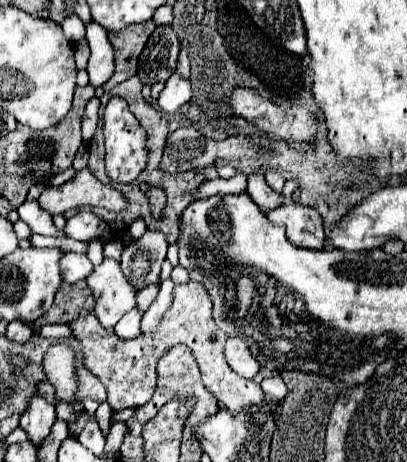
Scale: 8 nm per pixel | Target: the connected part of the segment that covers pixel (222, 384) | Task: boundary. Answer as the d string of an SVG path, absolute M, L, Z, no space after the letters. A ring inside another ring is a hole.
M183 283L173 289L173 303L167 309L167 313L161 317L161 323L151 333L141 333L135 339L121 339L115 335L113 329L107 329L99 323L93 311L75 317L67 323L71 329L71 337L79 339L83 347L83 365L87 371L91 371L107 389L107 403L113 411L121 411L127 407L141 407L153 397L157 373L155 365L157 361L167 353L169 347L183 343L187 345L201 369L201 381L207 391L215 395L221 407L229 407L233 411L243 411L249 407L263 407L269 409L273 415L279 415L279 405L271 405L265 401L265 395L259 385L253 381L247 381L243 377L237 377L229 365L225 365L223 357L223 345L225 345L225 333L217 329L213 317L211 317L211 301L205 289L201 289L199 283Z

